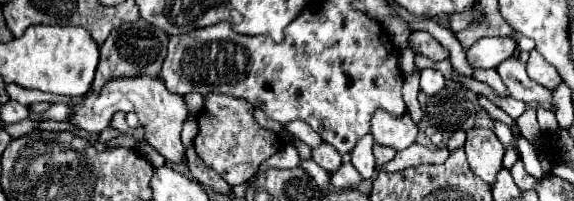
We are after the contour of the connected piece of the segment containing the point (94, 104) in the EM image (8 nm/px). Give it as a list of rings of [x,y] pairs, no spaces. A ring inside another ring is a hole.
[[[135,75],[135,77],[113,77],[109,79],[97,93],[91,89],[87,95],[83,95],[79,105],[67,105],[71,109],[69,123],[75,125],[77,129],[83,129],[91,135],[103,133],[115,111],[135,111],[139,117],[139,125],[145,129],[145,141],[155,147],[165,159],[177,165],[185,165],[185,147],[181,143],[181,129],[185,119],[191,115],[187,109],[187,103],[181,95],[175,95],[167,91],[165,83],[159,77],[149,77],[149,75]]]

